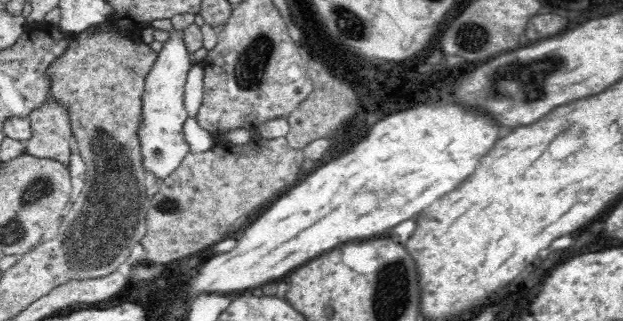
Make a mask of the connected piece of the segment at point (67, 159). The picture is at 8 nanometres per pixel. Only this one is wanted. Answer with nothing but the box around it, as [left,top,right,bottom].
[24,97,72,169]

